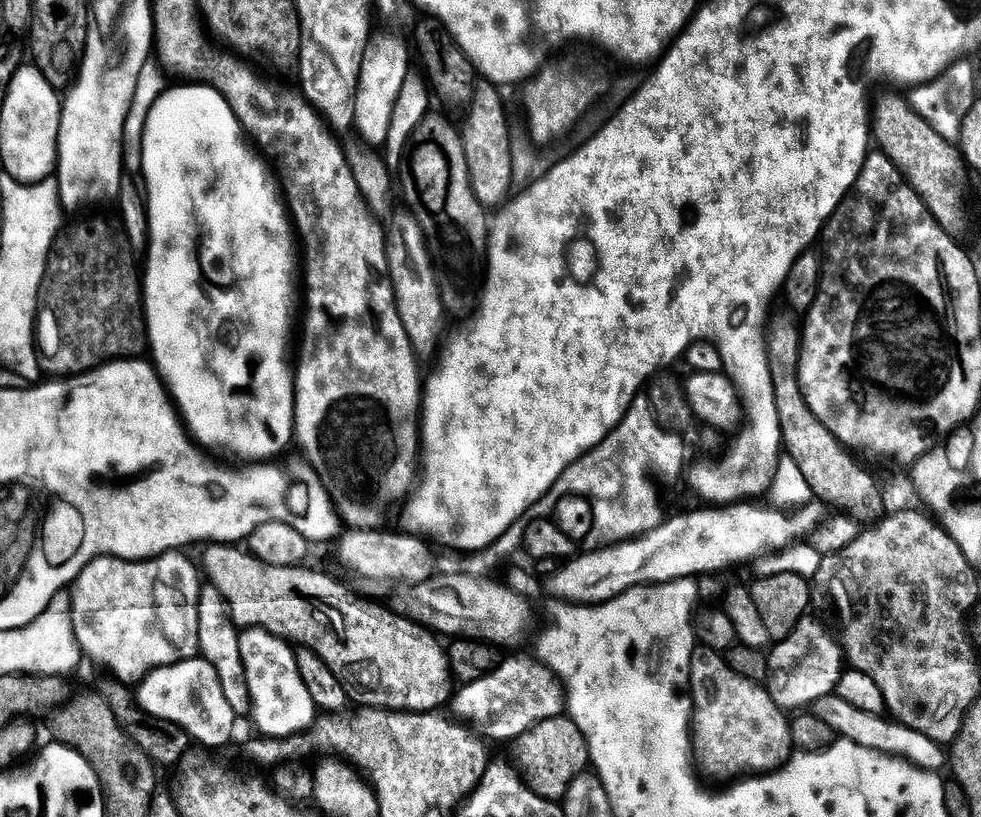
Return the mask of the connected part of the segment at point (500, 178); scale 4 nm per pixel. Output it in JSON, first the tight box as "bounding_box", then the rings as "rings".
{"bounding_box":[461,80,516,210],"rings":[[[485,80],[477,81],[473,100],[468,106],[468,118],[461,133],[472,189],[480,204],[488,210],[505,205],[511,197],[512,184],[516,182],[512,154],[514,142],[510,138],[508,118],[499,92],[497,85]]]}

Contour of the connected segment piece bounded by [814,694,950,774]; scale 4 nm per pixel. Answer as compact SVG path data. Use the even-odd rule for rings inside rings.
M833 694L817 702L814 706L814 715L822 718L822 722L826 722L836 732L837 737L853 740L858 746L866 746L866 750L897 756L899 760L910 762L915 768L927 772L940 774L943 773L944 767L949 767L949 753L938 742L926 738L926 734L918 734L918 730L910 730L910 726L897 724L887 715L866 714L866 710L858 710L850 706L850 702L842 702L838 695Z

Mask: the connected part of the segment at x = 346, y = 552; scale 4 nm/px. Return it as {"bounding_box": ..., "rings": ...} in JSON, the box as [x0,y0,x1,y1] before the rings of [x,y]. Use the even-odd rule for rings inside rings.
{"bounding_box":[338,529,434,585],"rings":[[[349,529],[338,540],[340,560],[352,572],[374,582],[425,585],[434,572],[431,545],[421,537],[411,534],[390,534],[391,531],[376,529],[362,531]]]}

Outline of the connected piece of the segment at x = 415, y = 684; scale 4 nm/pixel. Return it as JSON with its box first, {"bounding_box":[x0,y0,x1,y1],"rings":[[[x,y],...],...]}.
{"bounding_box":[203,543,454,712],"rings":[[[209,543],[204,550],[203,575],[228,603],[228,614],[237,629],[257,628],[293,646],[301,644],[304,648],[312,648],[313,654],[340,679],[345,688],[343,691],[357,700],[357,705],[394,712],[434,712],[443,709],[443,704],[453,699],[454,679],[449,653],[444,644],[440,645],[441,637],[431,627],[415,624],[380,604],[367,604],[334,577],[315,572],[309,566],[270,566],[243,547],[230,544]]]}

